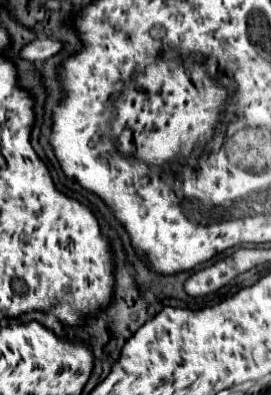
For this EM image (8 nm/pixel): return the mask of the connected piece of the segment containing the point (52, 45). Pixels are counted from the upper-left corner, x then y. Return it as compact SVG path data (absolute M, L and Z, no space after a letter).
M36 39L22 49L22 57L28 61L46 61L62 51L62 43L56 39Z

